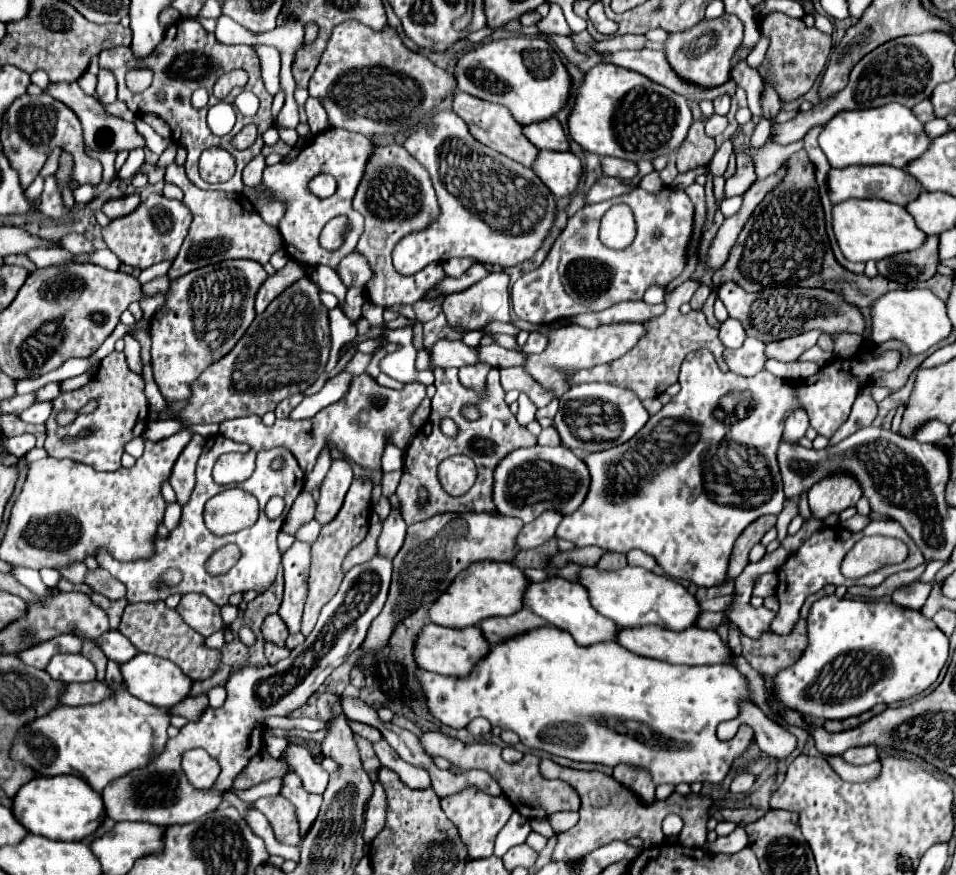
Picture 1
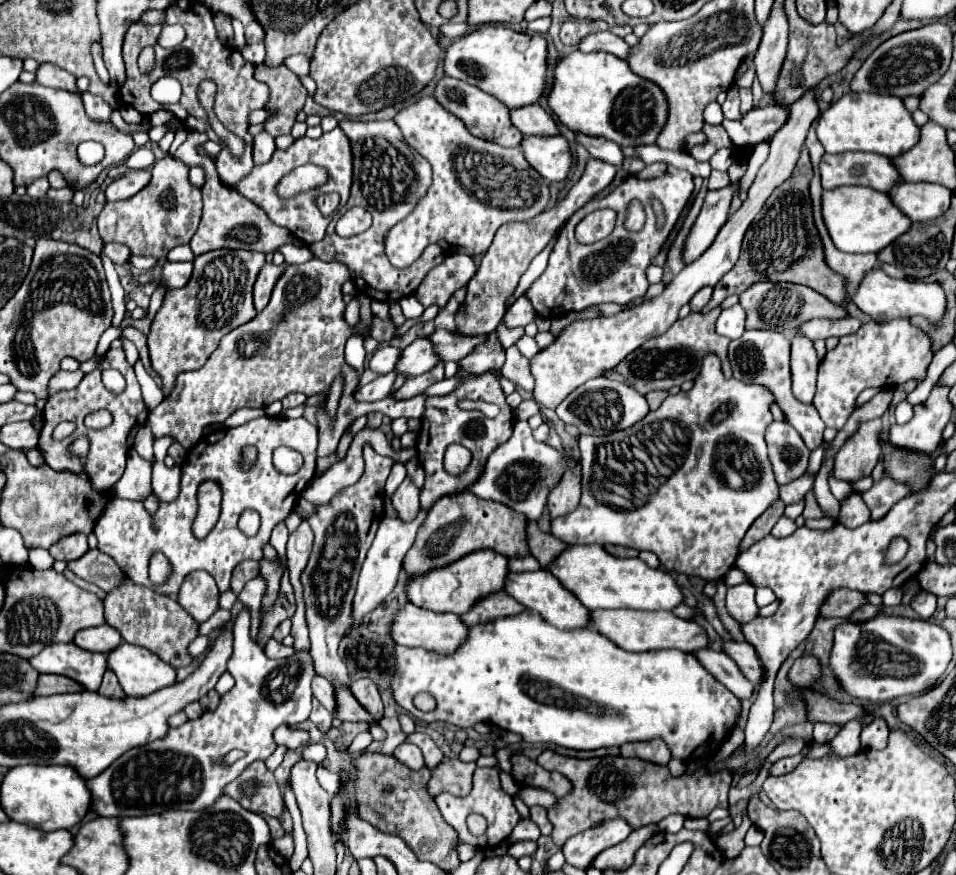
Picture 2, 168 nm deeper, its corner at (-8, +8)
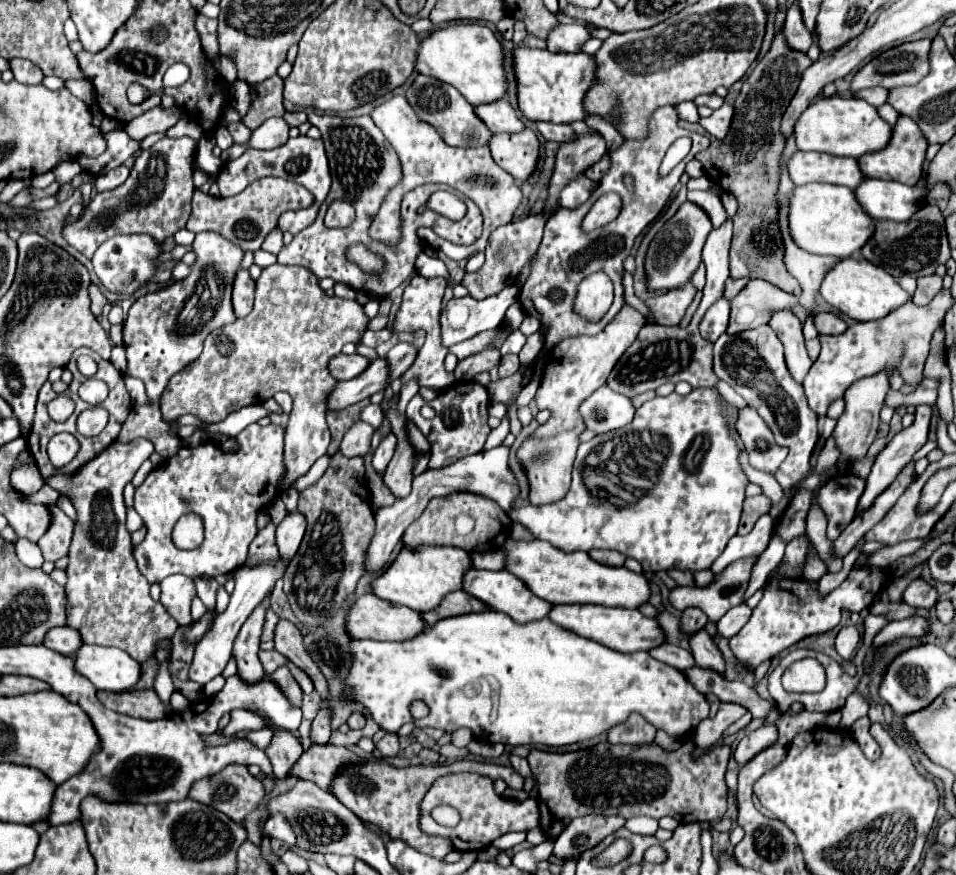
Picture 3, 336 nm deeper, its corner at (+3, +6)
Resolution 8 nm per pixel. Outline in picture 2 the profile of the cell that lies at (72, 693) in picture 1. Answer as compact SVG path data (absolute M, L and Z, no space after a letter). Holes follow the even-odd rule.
M41 675L39 677L39 687L37 687L37 695L55 695L55 693L79 693L85 691L81 687L81 683L75 683L69 677L63 675Z

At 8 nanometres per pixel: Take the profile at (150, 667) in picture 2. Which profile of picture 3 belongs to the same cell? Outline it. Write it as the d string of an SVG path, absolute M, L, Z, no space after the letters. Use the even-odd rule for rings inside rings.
M82 645L74 653L74 669L104 691L126 691L140 679L140 663L116 647Z

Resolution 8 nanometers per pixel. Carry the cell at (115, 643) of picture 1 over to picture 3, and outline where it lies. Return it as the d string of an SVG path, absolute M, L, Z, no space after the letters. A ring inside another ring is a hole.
M54 627L50 629L44 639L42 645L60 653L60 655L72 655L74 649L78 649L82 645L80 637L76 637L76 629L68 629L68 627Z

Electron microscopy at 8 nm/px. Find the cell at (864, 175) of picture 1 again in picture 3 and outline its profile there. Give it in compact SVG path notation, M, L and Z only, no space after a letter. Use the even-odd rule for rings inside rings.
M796 151L788 159L786 169L794 185L830 183L830 185L844 185L856 189L856 185L864 181L864 175L860 173L856 159L832 157L828 153Z

